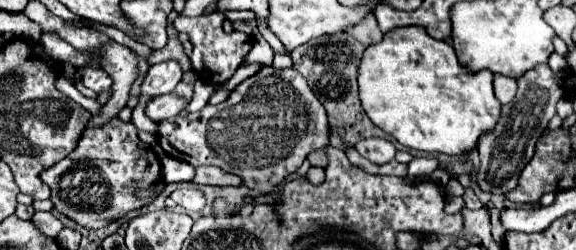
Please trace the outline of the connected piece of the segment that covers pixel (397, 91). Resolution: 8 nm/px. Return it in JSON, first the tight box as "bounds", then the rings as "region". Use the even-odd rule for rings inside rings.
{"bounds":[359,26,501,154],"region":[[[419,26],[391,30],[385,34],[381,44],[367,46],[359,70],[359,96],[375,126],[391,134],[399,144],[429,154],[469,154],[477,146],[481,134],[495,130],[501,116],[501,102],[493,94],[493,74],[487,70],[481,70],[481,74],[465,74],[457,62],[453,46],[429,38],[429,34]]]}

